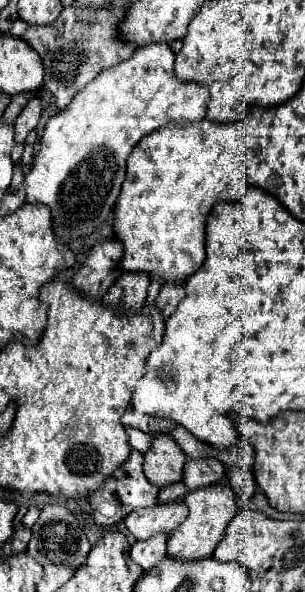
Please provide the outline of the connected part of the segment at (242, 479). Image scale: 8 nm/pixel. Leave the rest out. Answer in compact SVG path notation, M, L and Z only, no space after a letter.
M228 469L226 479L228 479L228 485L232 487L232 491L234 491L234 495L238 499L248 501L254 495L254 491L256 491L254 475L248 469Z

